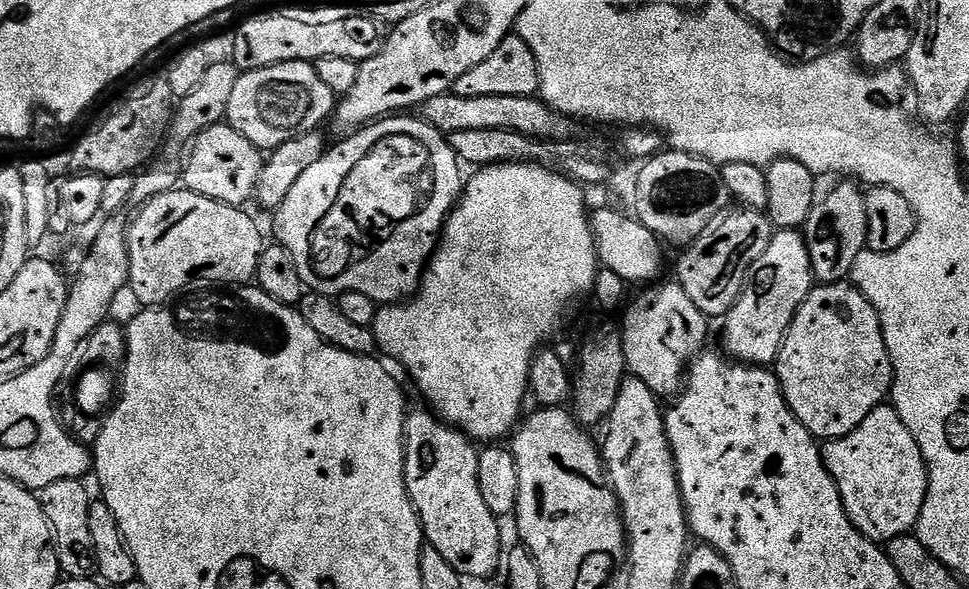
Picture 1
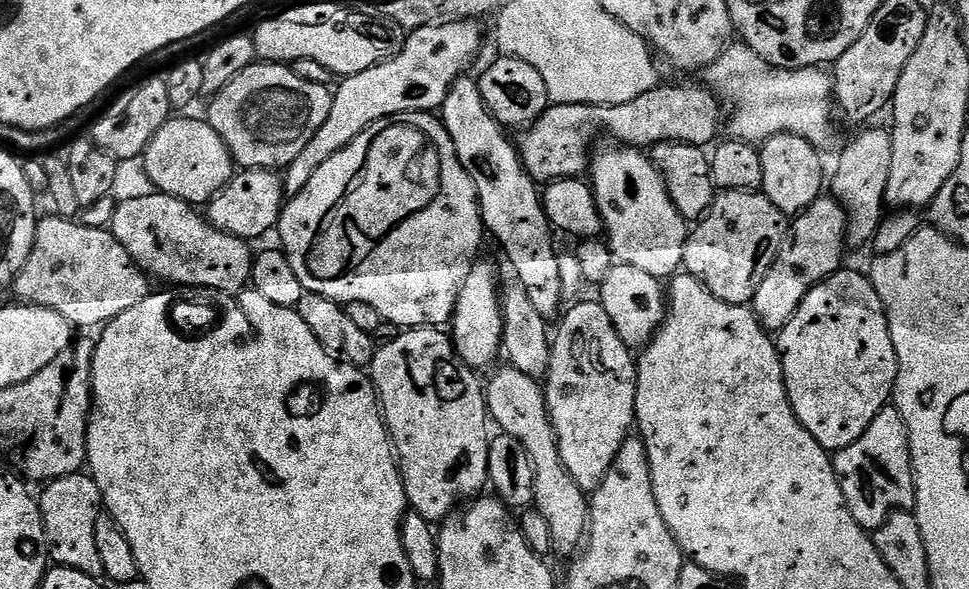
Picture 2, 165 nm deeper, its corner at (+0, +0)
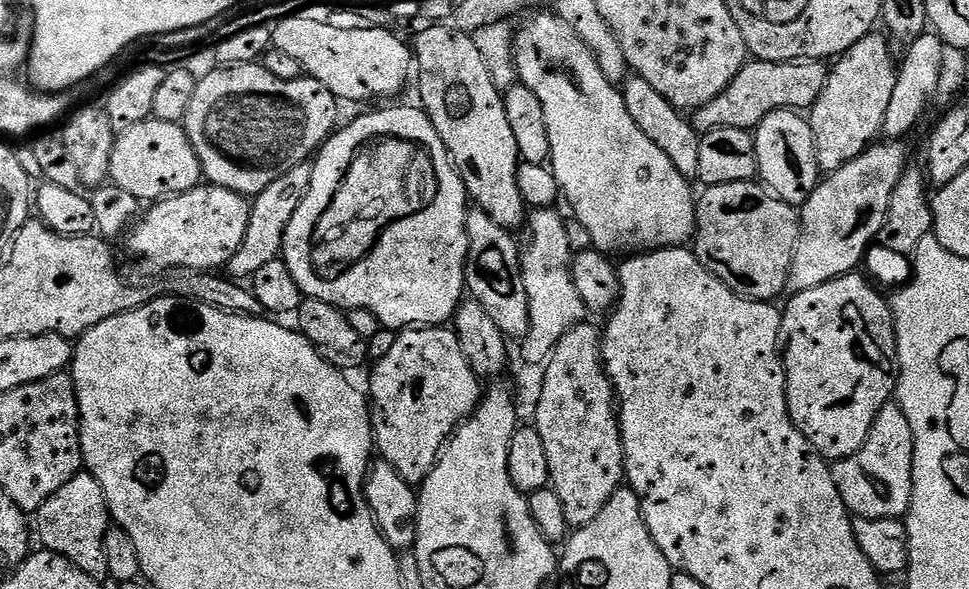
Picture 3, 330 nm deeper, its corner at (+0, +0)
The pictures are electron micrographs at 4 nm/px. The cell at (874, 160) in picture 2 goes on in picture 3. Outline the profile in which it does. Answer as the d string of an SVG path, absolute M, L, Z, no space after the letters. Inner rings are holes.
M925 30L917 40L907 45L908 52L898 64L894 94L890 98L890 106L886 110L886 118L882 129L883 135L889 141L900 142L920 124L928 103L936 96L940 88L940 79L944 76L944 52L946 45L935 32Z

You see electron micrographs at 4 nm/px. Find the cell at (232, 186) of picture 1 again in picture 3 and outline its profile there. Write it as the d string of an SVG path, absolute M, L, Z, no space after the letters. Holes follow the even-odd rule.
M151 118L117 135L110 170L111 183L126 190L126 194L134 194L141 202L155 202L189 192L202 180L198 156L183 127Z

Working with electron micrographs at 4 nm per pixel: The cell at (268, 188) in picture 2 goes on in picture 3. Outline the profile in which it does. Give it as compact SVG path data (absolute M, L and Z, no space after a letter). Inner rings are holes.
M201 183L189 192L157 200L152 208L139 217L138 223L127 233L128 252L140 263L140 268L148 276L156 276L159 272L171 273L173 270L185 272L210 272L223 269L242 246L242 238L246 238L246 226L250 226L249 197L239 196L234 190L226 190L217 184Z

